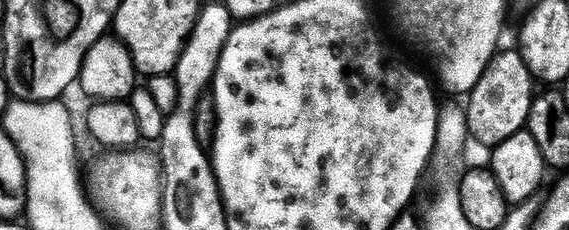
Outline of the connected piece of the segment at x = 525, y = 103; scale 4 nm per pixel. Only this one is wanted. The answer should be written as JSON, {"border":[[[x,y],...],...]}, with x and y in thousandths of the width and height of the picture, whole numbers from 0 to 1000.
{"border":[[[875,222],[866,265],[830,400],[822,404],[824,452],[815,457],[817,530],[824,552],[824,587],[840,609],[854,652],[865,652],[875,626],[891,617],[898,583],[912,583],[930,535],[933,461],[940,413],[940,352],[923,278],[914,222]]]}

